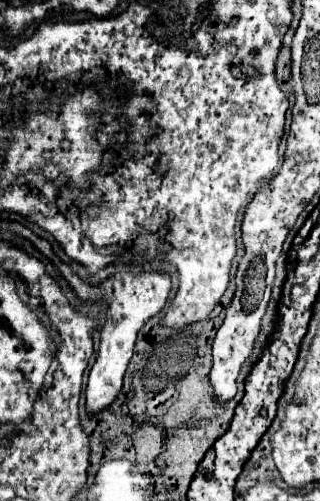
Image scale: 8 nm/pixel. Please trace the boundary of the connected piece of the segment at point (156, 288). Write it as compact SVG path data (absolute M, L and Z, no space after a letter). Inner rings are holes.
M58 257L58 273L66 279L69 286L77 296L85 300L95 300L97 296L103 296L109 302L109 312L107 320L101 332L101 344L99 344L99 356L89 372L89 382L87 382L87 410L89 412L99 412L107 408L117 392L121 390L123 384L123 374L127 370L127 364L133 356L137 332L143 328L143 324L157 316L171 292L171 276L167 272L141 272L141 274L129 274L129 272L117 272L115 276L107 278L103 284L97 286L86 284L76 274L73 273L69 264L64 263Z

